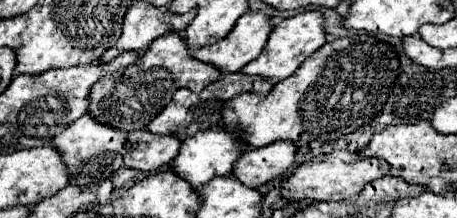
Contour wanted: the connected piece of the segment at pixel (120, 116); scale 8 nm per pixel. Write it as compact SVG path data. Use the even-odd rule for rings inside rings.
M169 33L153 41L143 57L133 65L123 71L109 73L109 77L101 77L101 81L93 85L89 93L89 115L93 115L95 121L101 121L103 125L109 125L113 129L121 129L125 133L145 129L149 121L153 121L153 117L161 113L161 107L169 103L171 95L179 87L201 93L205 85L217 81L219 77L221 73L213 65L193 61L189 47L185 47L185 39L181 39L179 33Z

